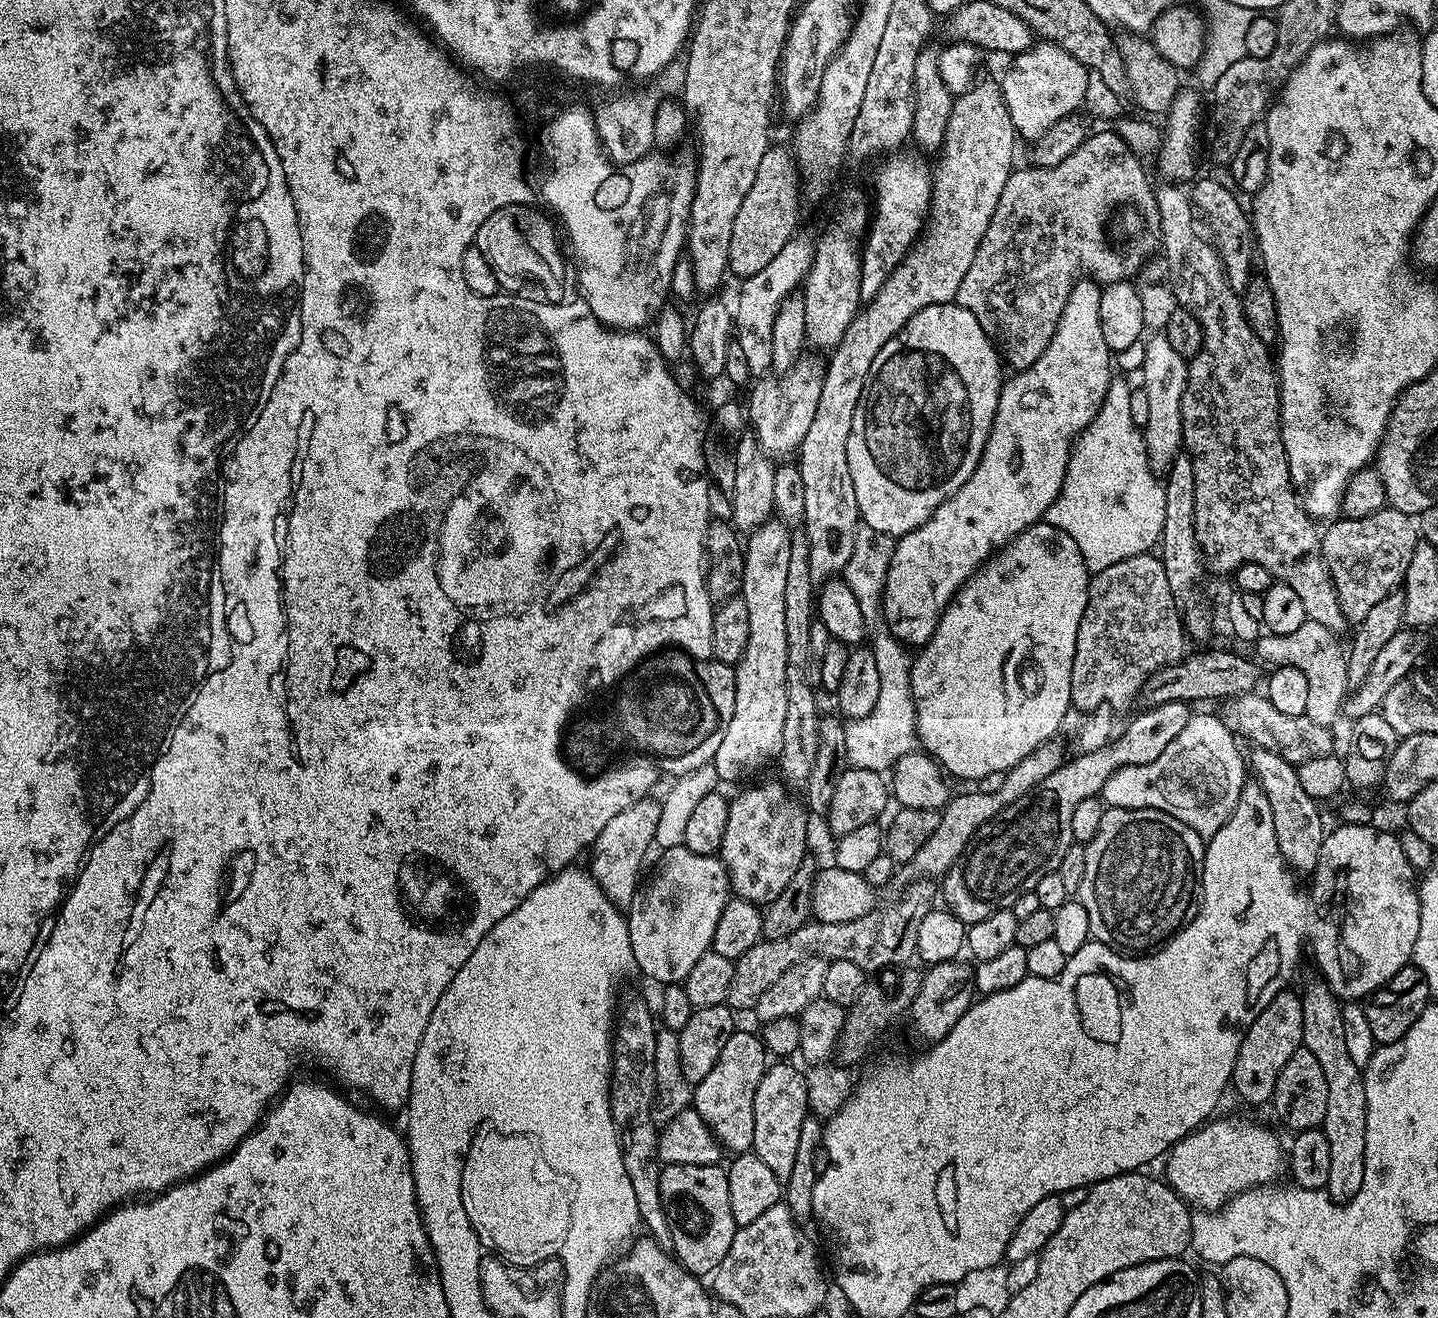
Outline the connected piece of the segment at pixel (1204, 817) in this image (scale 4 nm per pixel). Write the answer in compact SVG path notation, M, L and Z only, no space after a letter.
M1194 714L1186 722L1182 734L1146 766L1131 773L1132 780L1113 778L1106 781L1102 799L1109 809L1131 810L1153 808L1162 810L1190 830L1205 838L1218 834L1230 818L1242 786L1246 783L1246 756L1240 753L1237 737L1217 715Z

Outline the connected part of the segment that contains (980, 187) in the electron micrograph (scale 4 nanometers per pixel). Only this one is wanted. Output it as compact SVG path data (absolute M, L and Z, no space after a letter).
M977 83L968 92L953 99L946 122L944 147L939 157L940 169L935 169L932 177L932 203L928 205L926 227L921 231L919 240L913 244L912 251L904 255L903 262L892 271L890 278L886 278L882 290L878 290L878 294L867 301L863 310L852 319L846 334L842 336L842 342L831 349L829 356L832 357L829 358L828 365L823 365L817 409L811 419L810 430L798 449L800 484L806 494L802 531L808 536L808 561L813 585L821 586L828 580L839 577L846 562L850 562L850 550L854 550L854 538L861 518L858 502L854 498L854 482L850 482L850 466L846 462L846 442L850 442L854 410L858 410L858 398L862 398L870 366L874 358L878 358L878 350L882 350L882 346L886 346L890 338L897 336L906 326L906 322L914 318L914 314L926 310L928 306L951 304L955 301L958 286L962 286L962 278L966 278L966 270L970 270L970 262L974 262L974 254L978 254L978 242L982 242L982 234L986 234L986 226L990 226L990 218L994 218L994 210L998 210L998 198L1002 198L1002 190L1014 171L1012 151L1015 150L1016 143L1016 128L1012 125L1002 93L995 83Z

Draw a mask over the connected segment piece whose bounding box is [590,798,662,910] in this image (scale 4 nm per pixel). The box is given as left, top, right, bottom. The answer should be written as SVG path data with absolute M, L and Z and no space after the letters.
M642 798L634 802L634 806L622 810L622 814L614 814L614 818L610 818L606 826L602 826L602 834L598 834L595 844L590 848L590 853L592 852L590 874L608 899L621 910L631 905L632 898L638 891L636 879L640 876L640 863L643 862L648 847L650 849L653 847L658 830L658 818L662 818L660 800L648 799L652 798Z

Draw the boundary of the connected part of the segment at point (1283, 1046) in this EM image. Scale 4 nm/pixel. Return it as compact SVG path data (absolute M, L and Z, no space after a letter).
M1292 990L1279 992L1254 1018L1254 1022L1244 1030L1244 1036L1238 1046L1238 1058L1232 1067L1231 1087L1242 1099L1250 1104L1267 1105L1274 1094L1274 1086L1278 1082L1278 1074L1282 1074L1282 1066L1290 1062L1294 1050L1302 1047L1304 1035L1302 1034L1302 1002L1297 993Z

